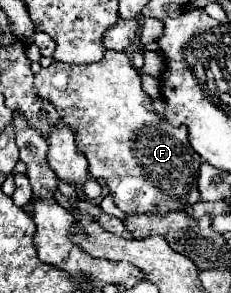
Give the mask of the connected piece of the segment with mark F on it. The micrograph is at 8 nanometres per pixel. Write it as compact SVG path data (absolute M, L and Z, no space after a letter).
M107 50L101 62L95 64L61 64L55 62L49 68L41 68L39 74L35 74L35 88L41 94L41 98L53 102L57 106L57 110L61 112L65 124L73 130L75 138L77 138L77 150L79 154L83 154L89 160L89 174L91 180L85 186L85 192L89 198L97 198L97 194L93 192L91 186L95 186L97 178L105 178L107 180L107 188L111 190L111 196L115 200L115 204L125 212L125 214L167 214L167 212L177 212L177 210L189 210L189 206L199 202L199 188L197 188L197 178L199 178L199 166L201 166L201 156L195 154L195 150L189 146L189 138L187 138L187 128L185 126L171 126L165 118L161 118L155 110L153 110L153 100L143 92L141 88L141 76L139 72L131 66L131 60L125 52L117 52L117 50Z

